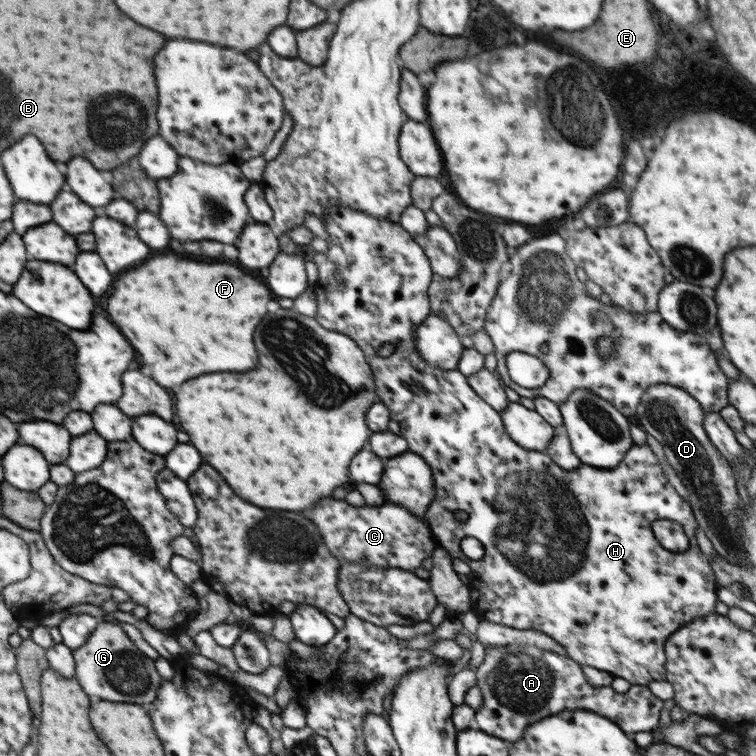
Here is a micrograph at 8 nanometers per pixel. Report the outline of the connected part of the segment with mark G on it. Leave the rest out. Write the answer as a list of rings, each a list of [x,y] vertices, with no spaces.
[[[105,619],[98,625],[84,645],[72,651],[76,662],[75,678],[82,690],[95,700],[110,702],[132,702],[148,705],[157,700],[162,680],[154,660],[144,655],[126,635],[126,632],[111,619]]]

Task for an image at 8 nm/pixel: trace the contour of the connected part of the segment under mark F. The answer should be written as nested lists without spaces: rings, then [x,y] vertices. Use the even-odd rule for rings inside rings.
[[[160,256],[148,260],[142,268],[122,276],[112,296],[106,300],[110,318],[126,330],[126,338],[138,346],[142,366],[150,368],[150,376],[162,386],[180,386],[190,378],[210,372],[244,372],[258,364],[258,354],[252,342],[256,324],[266,314],[266,302],[272,300],[270,290],[256,278],[228,264],[188,262],[176,256]]]

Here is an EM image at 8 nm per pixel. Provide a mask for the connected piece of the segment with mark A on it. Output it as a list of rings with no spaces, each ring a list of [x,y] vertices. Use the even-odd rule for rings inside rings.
[[[510,644],[510,646],[485,647],[485,657],[476,670],[478,684],[482,693],[482,706],[475,710],[473,727],[494,735],[506,742],[517,742],[522,739],[525,728],[534,723],[565,710],[586,709],[587,711],[609,718],[628,732],[653,732],[658,726],[660,711],[664,701],[654,696],[649,685],[632,685],[627,692],[618,693],[611,686],[592,686],[584,676],[584,670],[568,656],[556,654],[550,650],[540,650],[532,644]]]

